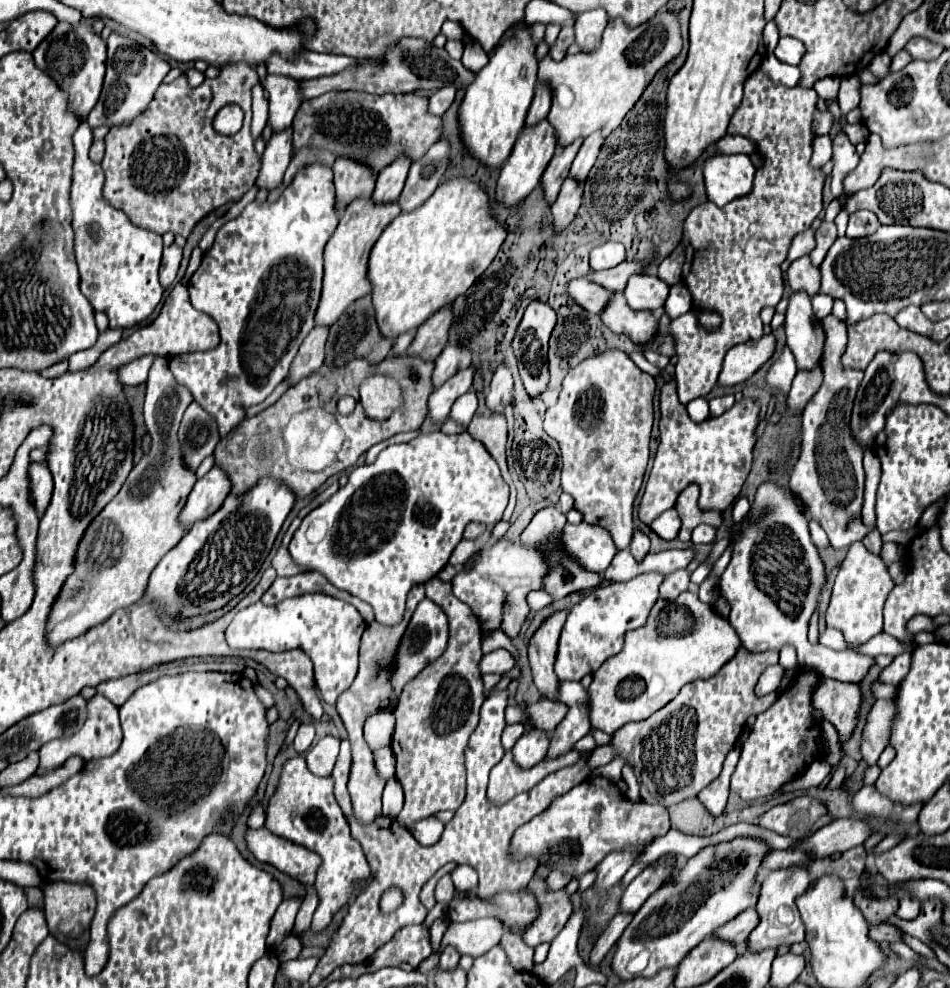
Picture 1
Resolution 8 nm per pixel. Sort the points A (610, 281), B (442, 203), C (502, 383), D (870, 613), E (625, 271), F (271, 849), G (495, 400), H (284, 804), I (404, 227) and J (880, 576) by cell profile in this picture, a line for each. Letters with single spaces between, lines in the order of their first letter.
A E
B I
C G
D J
F
H

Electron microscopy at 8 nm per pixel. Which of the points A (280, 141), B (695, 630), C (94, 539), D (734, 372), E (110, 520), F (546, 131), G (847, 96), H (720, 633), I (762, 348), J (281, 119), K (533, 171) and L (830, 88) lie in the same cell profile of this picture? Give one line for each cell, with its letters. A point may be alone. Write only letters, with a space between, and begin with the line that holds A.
A
B H
C E
D I
F K
G
J
L

